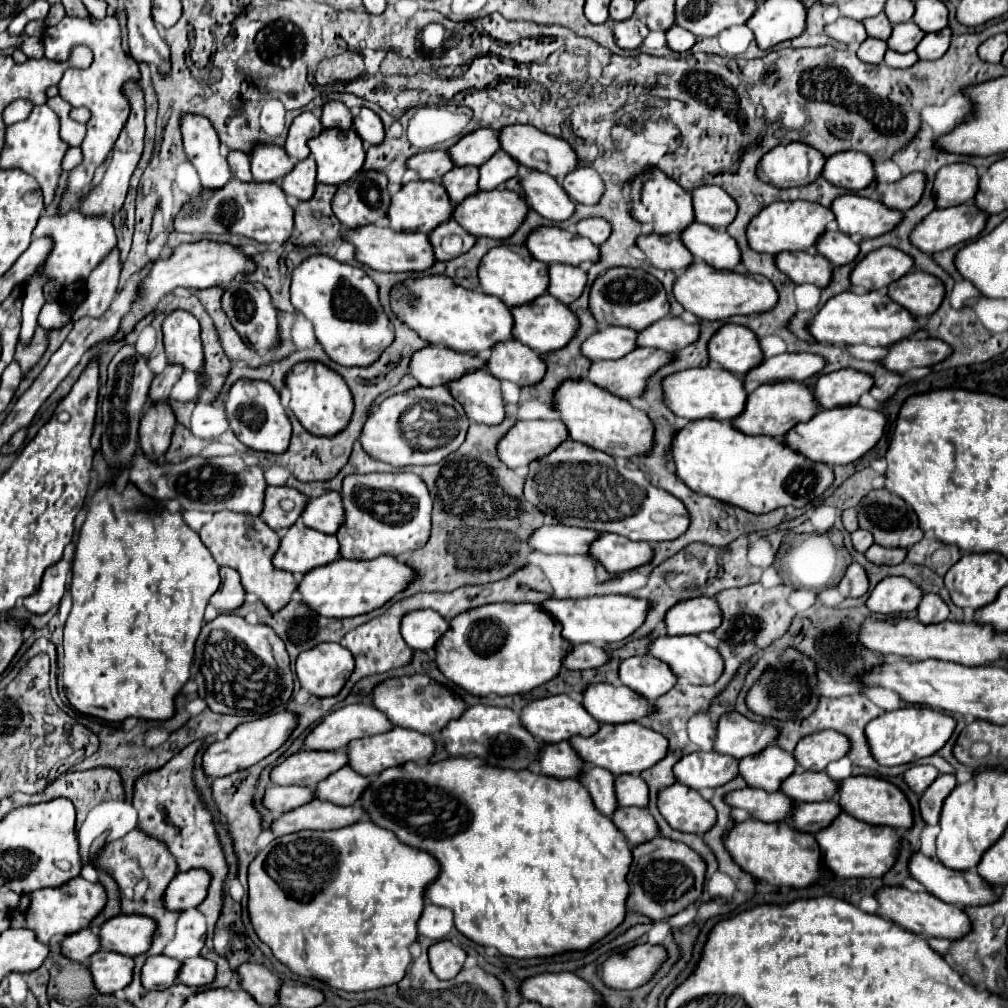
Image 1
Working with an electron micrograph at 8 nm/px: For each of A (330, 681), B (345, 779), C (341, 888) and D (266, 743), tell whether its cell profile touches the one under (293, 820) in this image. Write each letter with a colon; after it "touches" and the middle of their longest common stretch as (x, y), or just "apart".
A: apart
B: touches (335, 803)
C: touches (323, 830)
D: apart

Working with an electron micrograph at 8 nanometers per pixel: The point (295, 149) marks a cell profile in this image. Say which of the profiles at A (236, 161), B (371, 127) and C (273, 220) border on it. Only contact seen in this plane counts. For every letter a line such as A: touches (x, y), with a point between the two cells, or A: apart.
A: apart
B: apart
C: apart

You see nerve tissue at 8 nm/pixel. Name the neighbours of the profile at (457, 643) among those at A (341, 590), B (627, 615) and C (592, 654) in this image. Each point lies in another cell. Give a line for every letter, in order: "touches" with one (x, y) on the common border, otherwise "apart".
A: apart
B: touches (558, 622)
C: touches (566, 655)

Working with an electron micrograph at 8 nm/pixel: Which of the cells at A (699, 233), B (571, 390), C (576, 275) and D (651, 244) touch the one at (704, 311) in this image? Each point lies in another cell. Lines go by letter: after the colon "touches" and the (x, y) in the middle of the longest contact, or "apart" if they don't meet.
A: touches (713, 266)
B: apart
C: apart
D: touches (685, 268)

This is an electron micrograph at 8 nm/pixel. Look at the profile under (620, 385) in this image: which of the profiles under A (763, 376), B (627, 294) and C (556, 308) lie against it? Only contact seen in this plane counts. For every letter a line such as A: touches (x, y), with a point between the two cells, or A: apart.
A: apart
B: apart
C: apart

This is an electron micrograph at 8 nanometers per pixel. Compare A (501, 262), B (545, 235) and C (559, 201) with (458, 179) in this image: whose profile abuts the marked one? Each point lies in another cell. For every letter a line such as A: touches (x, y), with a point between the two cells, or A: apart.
A: apart
B: apart
C: apart

